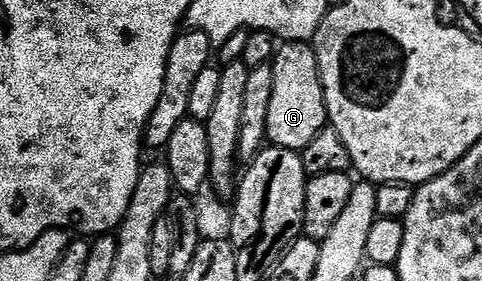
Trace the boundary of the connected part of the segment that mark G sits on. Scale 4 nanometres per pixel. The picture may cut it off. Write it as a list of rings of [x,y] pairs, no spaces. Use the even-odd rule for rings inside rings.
[[[286,41],[275,50],[272,60],[272,89],[266,100],[266,139],[275,147],[301,153],[328,125],[326,98],[318,72],[318,58],[313,46],[306,41]]]

